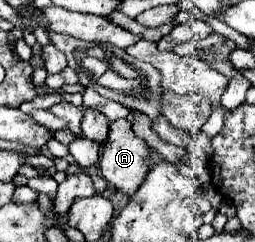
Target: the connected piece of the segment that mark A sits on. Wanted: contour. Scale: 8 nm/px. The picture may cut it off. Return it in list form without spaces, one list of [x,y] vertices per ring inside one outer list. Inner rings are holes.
[[[116,119],[110,123],[110,135],[108,135],[108,141],[102,149],[102,157],[100,157],[100,171],[102,171],[102,177],[112,185],[116,187],[118,191],[126,193],[128,197],[132,197],[132,193],[140,187],[140,183],[144,181],[144,175],[146,171],[150,169],[150,145],[136,137],[136,133],[132,131],[132,125],[128,119]]]

